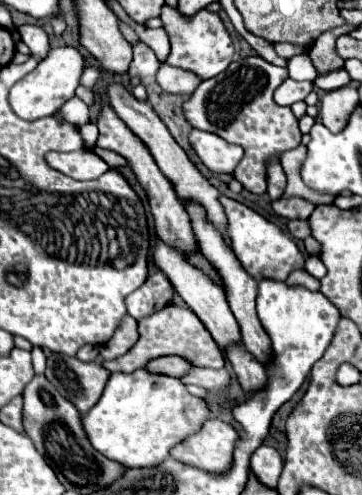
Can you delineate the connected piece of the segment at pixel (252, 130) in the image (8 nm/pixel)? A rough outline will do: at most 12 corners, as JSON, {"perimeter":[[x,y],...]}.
{"perimeter":[[261,56],[203,80],[193,128],[245,150],[233,178],[267,192],[267,160],[299,146],[273,100],[287,68]]}

